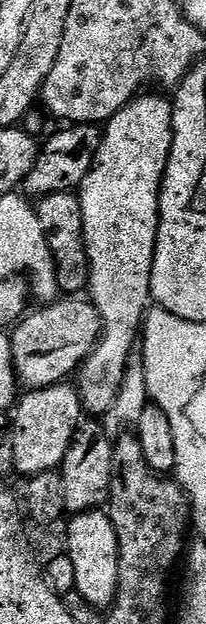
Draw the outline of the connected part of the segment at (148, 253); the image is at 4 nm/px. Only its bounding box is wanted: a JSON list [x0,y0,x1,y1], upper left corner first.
[78,93,173,415]

